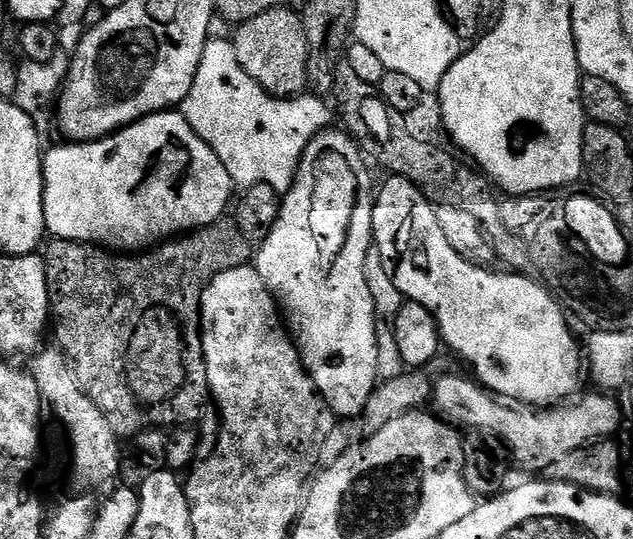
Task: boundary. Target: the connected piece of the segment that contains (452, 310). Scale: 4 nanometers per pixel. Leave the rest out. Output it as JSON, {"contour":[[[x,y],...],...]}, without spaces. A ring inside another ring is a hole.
{"contour":[[[395,177],[385,178],[385,183],[381,185],[380,192],[374,198],[374,206],[372,208],[372,242],[374,244],[375,254],[384,262],[384,267],[392,275],[394,285],[398,288],[401,296],[407,302],[417,303],[432,315],[432,319],[436,323],[436,330],[439,331],[440,337],[445,348],[449,347],[454,354],[460,359],[465,359],[470,366],[476,370],[475,378],[481,387],[487,389],[491,394],[499,397],[504,401],[511,401],[516,405],[527,405],[533,409],[544,409],[549,405],[559,404],[561,401],[567,400],[568,395],[576,386],[579,385],[580,379],[580,363],[582,367],[582,347],[572,340],[572,331],[564,324],[565,312],[562,310],[561,304],[555,295],[551,294],[543,282],[537,281],[535,278],[527,279],[524,273],[512,273],[516,275],[499,275],[496,271],[488,271],[487,266],[477,265],[463,259],[457,251],[450,249],[450,241],[446,241],[446,236],[442,233],[442,229],[438,229],[438,221],[436,220],[436,207],[429,203],[428,198],[421,193],[416,186],[405,179]]]}

